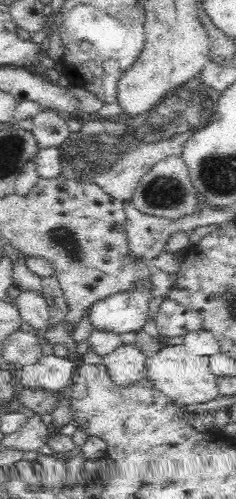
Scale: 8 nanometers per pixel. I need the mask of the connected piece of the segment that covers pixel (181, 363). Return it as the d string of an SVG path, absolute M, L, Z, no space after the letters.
M184 345L160 348L145 364L145 378L164 396L183 406L210 402L220 396L217 380L210 370L208 357L197 357L186 352Z

